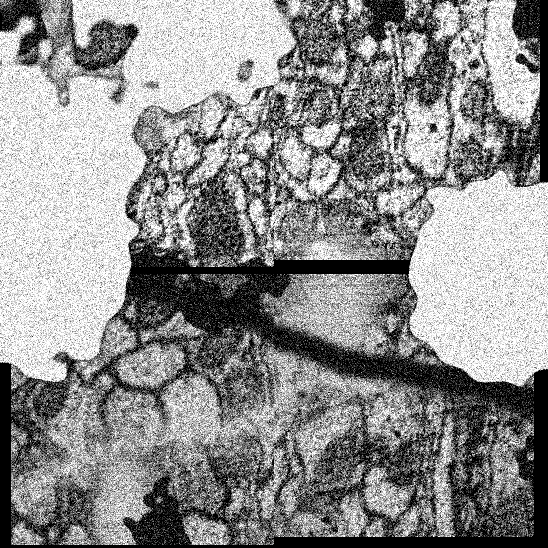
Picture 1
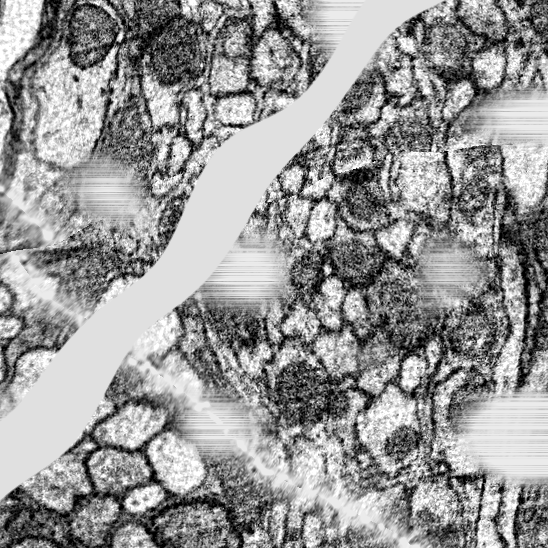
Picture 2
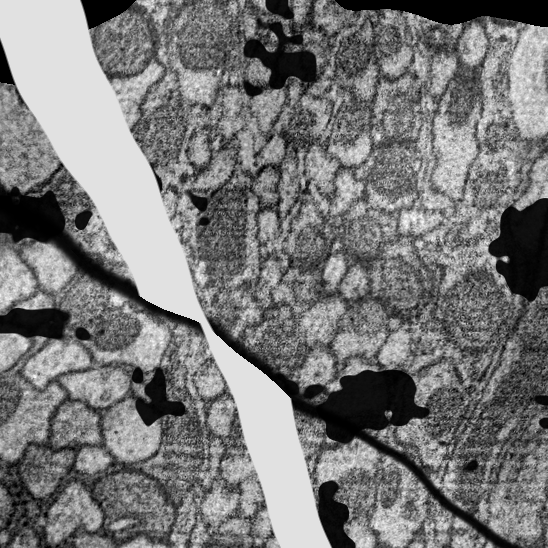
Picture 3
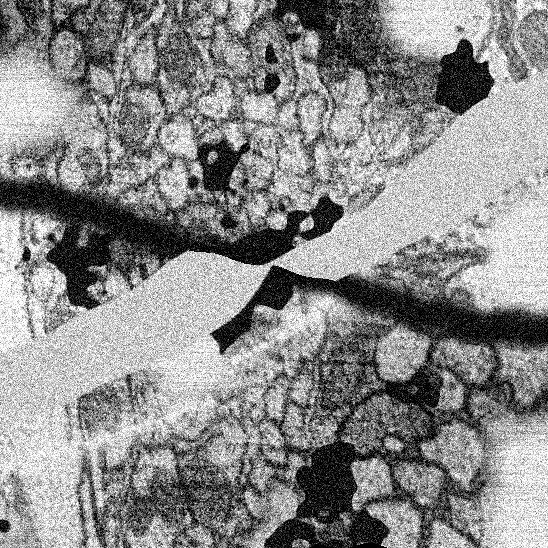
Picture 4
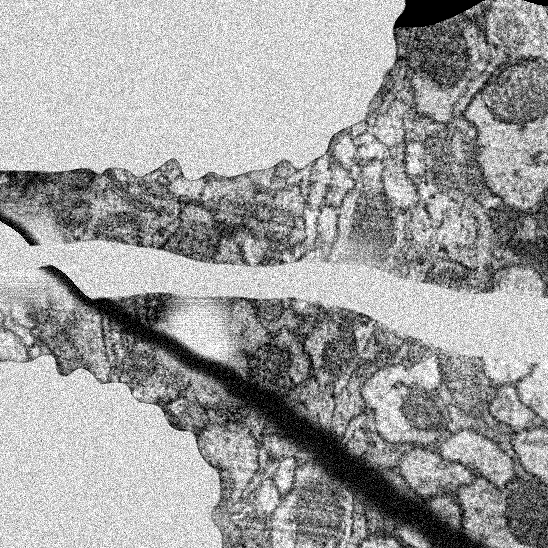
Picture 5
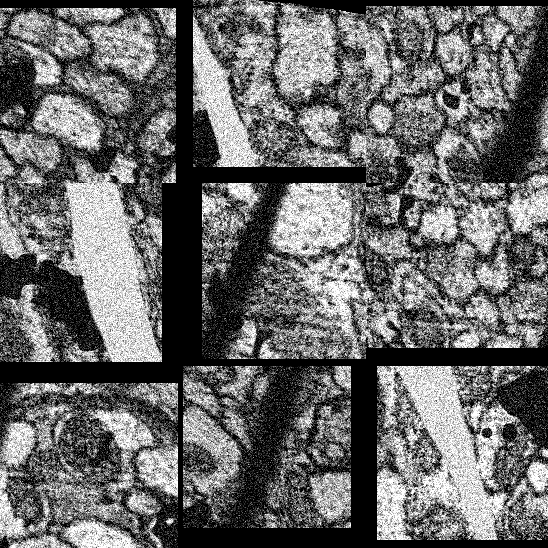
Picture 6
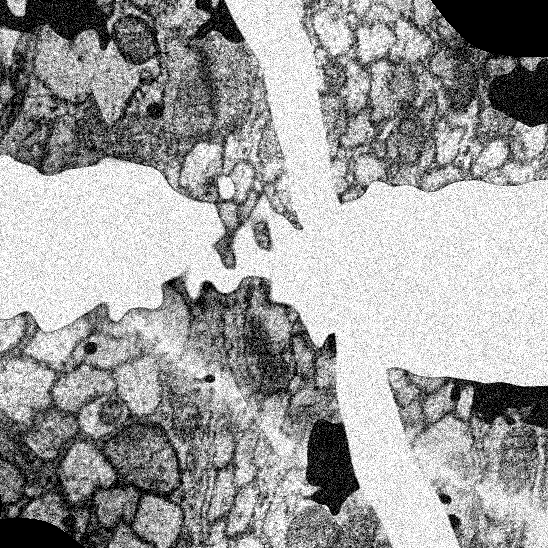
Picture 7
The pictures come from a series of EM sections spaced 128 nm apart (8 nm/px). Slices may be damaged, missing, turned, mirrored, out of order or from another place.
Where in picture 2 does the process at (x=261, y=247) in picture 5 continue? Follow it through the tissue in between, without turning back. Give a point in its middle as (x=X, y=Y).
(x=331, y=292)

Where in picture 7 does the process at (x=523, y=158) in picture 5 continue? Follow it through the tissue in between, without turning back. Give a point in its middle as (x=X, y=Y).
(x=95, y=80)

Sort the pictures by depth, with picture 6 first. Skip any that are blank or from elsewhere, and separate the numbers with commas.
6, 7, 4, 2, 1, 3, 5

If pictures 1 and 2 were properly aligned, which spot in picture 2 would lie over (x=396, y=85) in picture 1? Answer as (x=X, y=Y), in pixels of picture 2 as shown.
(x=438, y=107)

